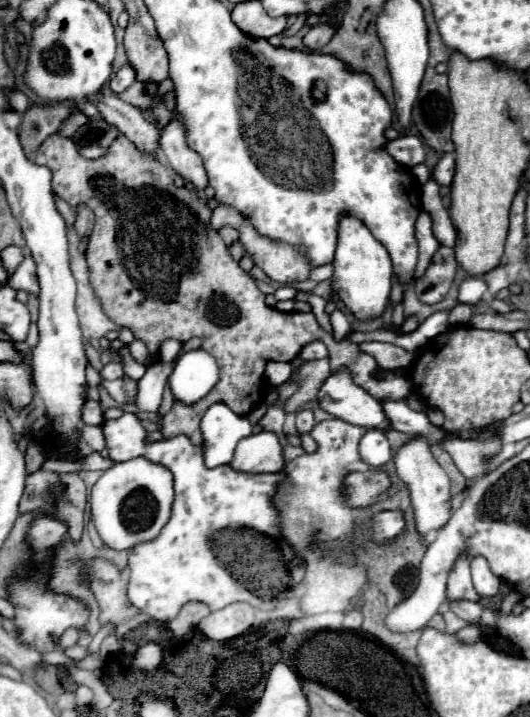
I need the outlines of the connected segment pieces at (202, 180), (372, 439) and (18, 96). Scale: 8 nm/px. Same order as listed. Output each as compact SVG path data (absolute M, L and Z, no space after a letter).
M179 119L171 121L161 133L161 147L157 151L157 158L163 164L171 165L171 169L195 189L207 187L207 173L203 169L203 161L195 151L187 147L185 131Z
M370 429L359 443L359 453L361 453L361 459L369 467L377 469L385 465L391 459L391 447L389 447L385 433L377 429Z
M9 89L9 91L7 91L7 99L9 99L9 105L11 105L15 111L19 111L19 113L25 113L27 107L29 107L27 97L25 97L21 91L17 91L17 89Z

